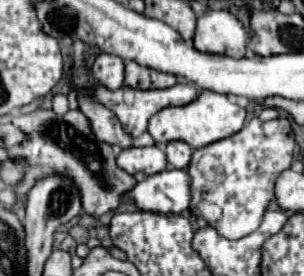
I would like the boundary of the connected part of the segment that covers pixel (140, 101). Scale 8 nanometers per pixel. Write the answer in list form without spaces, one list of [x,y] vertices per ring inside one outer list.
[[[174,84],[172,88],[164,88],[164,90],[134,90],[134,88],[120,88],[120,90],[106,90],[102,86],[98,88],[92,88],[90,90],[90,96],[98,102],[98,104],[104,104],[108,110],[112,110],[116,114],[116,118],[120,120],[120,124],[124,126],[124,130],[128,130],[128,134],[132,134],[134,138],[140,136],[142,132],[146,132],[146,126],[148,126],[148,120],[152,114],[160,112],[162,108],[168,108],[168,106],[186,106],[190,102],[194,102],[200,94],[200,88],[192,86],[192,84]]]

